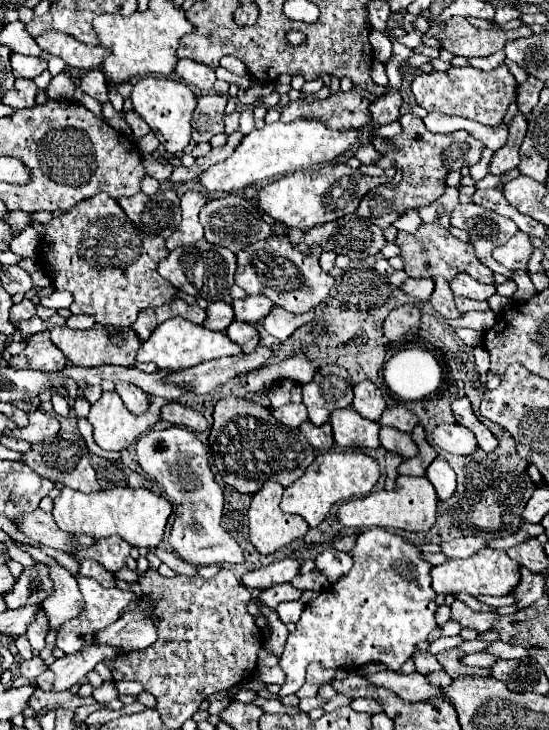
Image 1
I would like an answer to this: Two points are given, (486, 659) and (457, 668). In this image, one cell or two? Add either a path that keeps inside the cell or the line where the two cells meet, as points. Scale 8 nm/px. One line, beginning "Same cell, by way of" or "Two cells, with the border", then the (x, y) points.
Two cells, with the border (465, 654), (464, 656), (462, 656), (462, 658), (460, 658), (460, 662), (462, 662), (464, 666), (490, 669)

